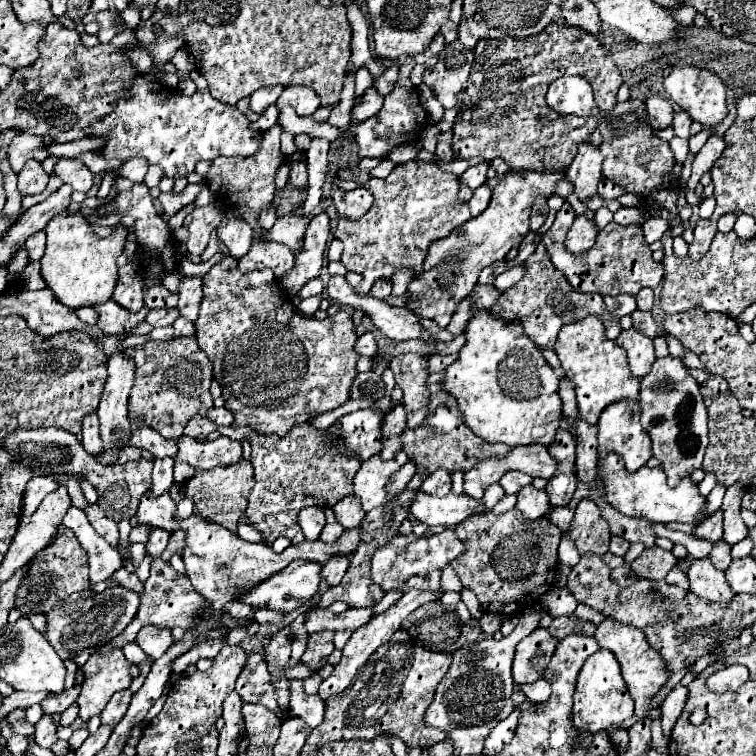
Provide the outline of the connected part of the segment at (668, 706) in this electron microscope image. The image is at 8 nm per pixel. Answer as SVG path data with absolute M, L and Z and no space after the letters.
M678 683L678 685L668 693L668 697L666 697L664 703L662 703L662 727L664 727L664 735L666 735L666 737L670 737L672 725L676 723L676 719L680 717L682 709L684 709L686 695L688 695L688 689L686 689L682 683Z

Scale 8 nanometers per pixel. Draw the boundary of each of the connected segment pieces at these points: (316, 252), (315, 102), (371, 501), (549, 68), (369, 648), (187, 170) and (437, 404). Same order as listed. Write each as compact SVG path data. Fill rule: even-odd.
M322 213L314 217L306 229L304 253L300 253L300 257L296 257L294 267L284 277L280 277L282 293L294 297L310 279L320 275L328 237L330 237L330 219L326 213Z
M286 87L284 93L276 101L278 109L292 105L300 117L310 117L320 107L320 97L310 87Z
M372 455L362 463L354 477L354 495L360 499L364 511L372 511L386 503L386 485L398 469L400 465L396 461L382 461L380 455Z
M550 23L544 31L528 39L504 37L500 41L480 41L474 55L470 77L458 97L458 105L474 107L460 111L454 123L452 151L456 159L488 157L488 161L492 161L500 157L518 171L562 171L572 163L580 143L600 145L602 137L596 117L562 117L546 105L546 91L554 79L562 75L580 75L592 85L600 111L612 111L616 107L622 75L600 39L594 39L580 27ZM540 149L546 149L546 155L536 155Z
M440 587L436 593L434 593L434 591L410 589L408 593L404 593L404 597L402 597L400 601L396 601L396 603L394 603L392 607L388 607L384 613L376 615L368 625L364 625L364 629L358 629L356 633L352 633L350 641L346 643L346 647L344 647L344 651L342 651L342 661L334 667L334 673L332 673L328 679L322 681L318 695L326 699L326 697L330 697L332 693L340 693L340 691L344 691L346 685L350 685L352 677L358 673L358 669L364 665L364 661L368 661L368 657L374 653L374 649L378 649L384 641L388 641L388 639L392 637L392 633L396 633L396 631L400 629L400 623L402 623L412 611L416 611L420 605L424 605L424 603L428 603L428 601L440 599L442 595L444 595L444 589L442 589L442 587Z
M138 75L136 81L132 83L130 95L132 95L130 99L120 99L110 115L92 123L92 133L90 133L92 137L108 137L106 149L100 151L104 159L128 161L136 155L142 155L150 161L150 165L160 165L168 177L180 179L188 177L194 171L196 163L202 159L212 161L220 155L236 157L236 155L252 155L256 151L256 141L260 139L260 133L248 129L248 117L242 115L242 111L238 111L236 107L216 101L208 89L204 91L198 89L192 97L186 97L176 91L164 89L160 83L148 85L148 81L144 81L144 77Z
M432 383L430 393L432 393L432 397L430 397L430 413L428 413L428 417L416 429L404 431L404 437L402 437L404 451L408 453L410 459L416 461L418 473L420 471L432 473L438 467L446 467L446 469L450 469L450 473L454 473L456 469L468 471L478 461L484 461L484 459L496 457L496 455L504 455L504 453L510 451L508 445L486 443L484 439L476 437L470 429L466 429L464 419L460 417L460 409L458 409L456 401L452 401L450 393L444 393L442 383Z

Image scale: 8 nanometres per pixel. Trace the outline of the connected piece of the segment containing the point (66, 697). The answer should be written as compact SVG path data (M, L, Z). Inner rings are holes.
M76 685L76 687L72 687L70 691L64 691L64 693L60 693L60 695L48 695L44 701L42 701L42 709L44 709L44 713L62 713L62 711L66 711L74 701L76 701L76 697L80 695L80 687Z

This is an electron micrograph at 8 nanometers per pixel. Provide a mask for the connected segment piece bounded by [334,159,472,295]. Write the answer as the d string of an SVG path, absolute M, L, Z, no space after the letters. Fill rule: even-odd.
M418 159L396 165L386 179L370 179L366 189L374 195L372 209L358 221L340 219L334 233L344 243L344 267L364 277L354 289L358 295L366 295L376 279L390 279L398 265L408 265L414 273L420 273L428 245L472 217L468 205L460 205L456 199L460 189L458 177L442 171L436 163Z

